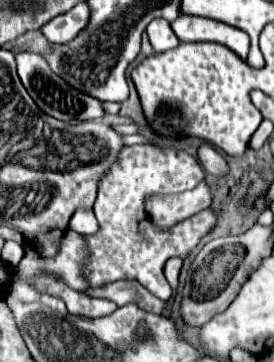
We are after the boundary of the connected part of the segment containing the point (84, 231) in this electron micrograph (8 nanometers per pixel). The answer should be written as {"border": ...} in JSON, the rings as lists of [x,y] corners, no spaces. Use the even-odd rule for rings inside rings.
{"border":[[[77,211],[71,217],[69,229],[75,233],[81,233],[81,235],[93,235],[99,231],[99,223],[97,223],[93,211]]]}

